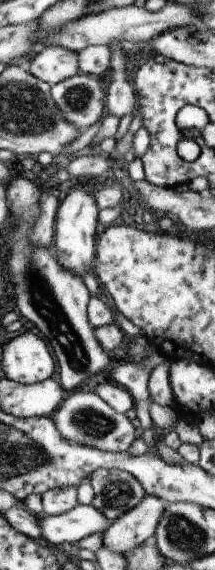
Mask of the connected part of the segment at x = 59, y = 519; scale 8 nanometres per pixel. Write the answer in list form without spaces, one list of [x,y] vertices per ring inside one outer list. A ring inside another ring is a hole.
[[[78,503],[75,508],[57,516],[42,515],[39,518],[41,536],[52,545],[68,542],[75,545],[81,538],[103,532],[111,523],[93,504]]]

